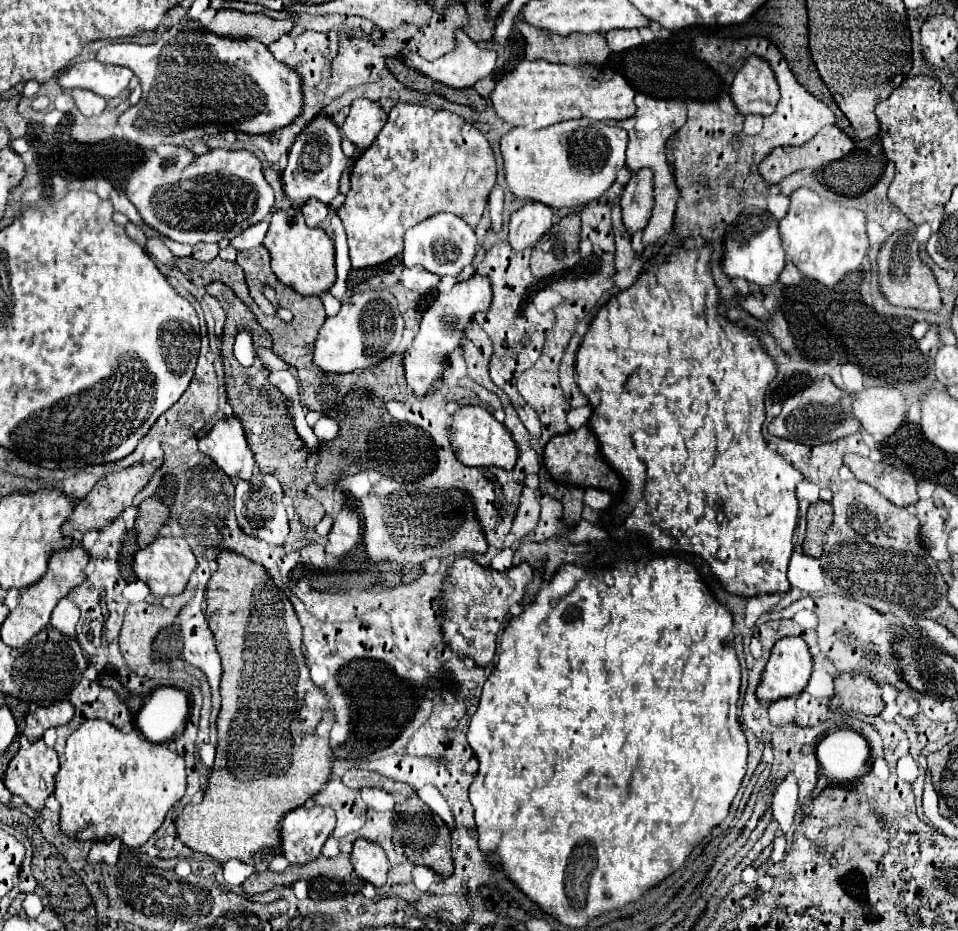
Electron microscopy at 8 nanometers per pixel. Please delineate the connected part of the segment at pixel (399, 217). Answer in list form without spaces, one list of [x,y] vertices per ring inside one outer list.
[[[394,105],[378,137],[356,159],[352,169],[352,187],[346,195],[344,205],[336,209],[336,215],[342,219],[348,235],[352,267],[372,267],[400,255],[406,229],[440,211],[454,213],[460,219],[464,219],[470,227],[476,227],[484,213],[484,205],[494,183],[494,153],[486,137],[474,125],[450,111],[434,111],[424,105]]]

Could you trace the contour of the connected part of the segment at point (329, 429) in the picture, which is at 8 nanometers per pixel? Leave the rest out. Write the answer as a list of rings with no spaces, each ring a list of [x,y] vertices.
[[[322,417],[322,419],[314,425],[312,431],[314,431],[314,435],[318,437],[320,443],[328,443],[330,439],[336,437],[336,433],[338,433],[338,423],[332,421],[330,417]]]

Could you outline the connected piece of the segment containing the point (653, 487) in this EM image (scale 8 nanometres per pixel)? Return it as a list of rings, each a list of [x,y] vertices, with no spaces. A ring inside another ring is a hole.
[[[702,245],[698,249],[676,247],[664,261],[650,261],[648,267],[640,271],[640,277],[634,281],[634,285],[620,291],[614,299],[610,299],[592,319],[590,329],[582,337],[580,349],[576,353],[576,379],[580,391],[588,397],[588,401],[594,407],[594,417],[590,419],[590,427],[600,437],[602,453],[606,461],[626,481],[624,483],[626,491],[622,495],[622,501],[612,509],[612,521],[624,523],[626,533],[640,533],[656,551],[672,549],[672,541],[674,541],[676,549],[684,549],[700,555],[710,565],[712,573],[720,579],[724,589],[730,593],[742,597],[756,597],[762,593],[784,593],[790,589],[786,569],[794,549],[792,535],[798,523],[796,485],[804,477],[776,451],[770,451],[762,437],[762,423],[766,419],[764,395],[770,381],[778,373],[778,365],[762,347],[762,341],[756,333],[742,329],[738,323],[730,323],[728,319],[724,319],[724,315],[718,313],[720,289],[716,287],[712,277],[710,255],[712,255],[712,245]]]

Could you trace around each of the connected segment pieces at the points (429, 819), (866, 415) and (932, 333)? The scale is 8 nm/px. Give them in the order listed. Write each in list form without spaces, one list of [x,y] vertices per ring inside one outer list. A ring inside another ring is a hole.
[[[348,769],[342,777],[344,785],[350,789],[364,789],[364,787],[378,787],[378,789],[386,789],[392,793],[396,807],[394,807],[394,837],[392,841],[396,845],[404,847],[404,853],[410,861],[414,861],[416,865],[428,865],[432,867],[436,873],[448,877],[452,875],[452,851],[450,851],[450,829],[448,825],[436,817],[414,793],[414,789],[406,783],[396,783],[390,781],[384,775],[378,775],[374,771],[364,771],[364,769]]]
[[[870,387],[856,395],[852,411],[864,431],[870,435],[890,437],[908,419],[908,401],[896,389]]]
[[[930,325],[928,333],[918,341],[918,347],[920,347],[922,353],[928,353],[930,349],[940,347],[940,345],[942,345],[942,341],[940,341],[940,327],[938,325]]]

